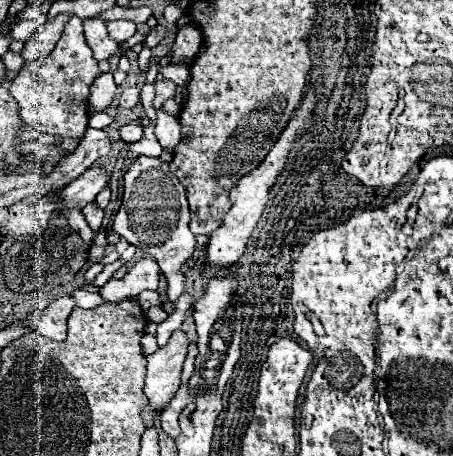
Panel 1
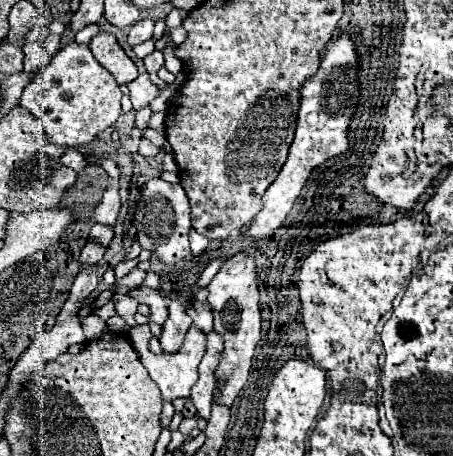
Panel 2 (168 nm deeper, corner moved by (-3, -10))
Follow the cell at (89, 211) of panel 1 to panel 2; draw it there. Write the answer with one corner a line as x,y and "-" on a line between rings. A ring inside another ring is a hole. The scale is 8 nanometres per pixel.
86,242
84,250
82,250
82,254
80,254
80,268
82,268
82,266
94,266
94,264
98,264
98,262
102,260
104,252
106,252
106,250
104,250
100,244

